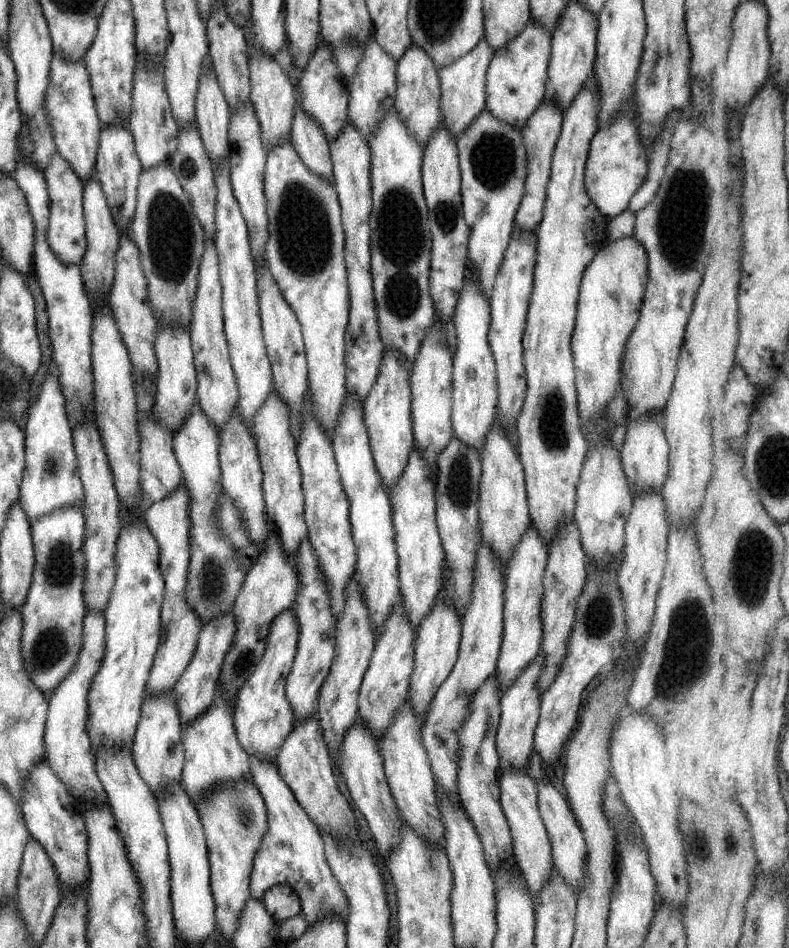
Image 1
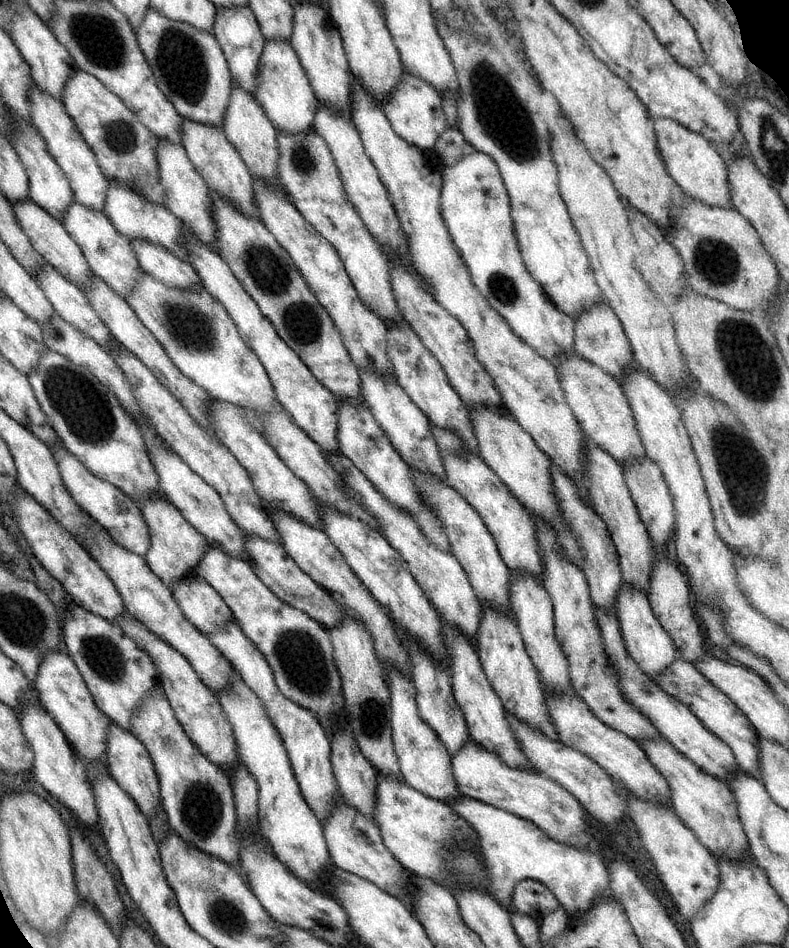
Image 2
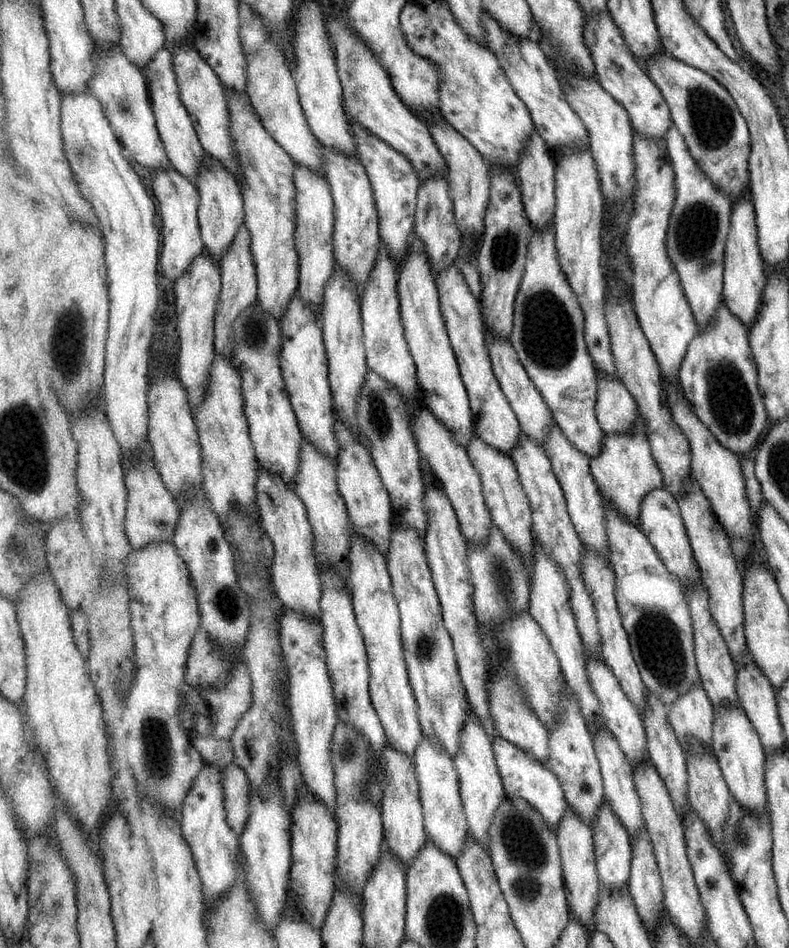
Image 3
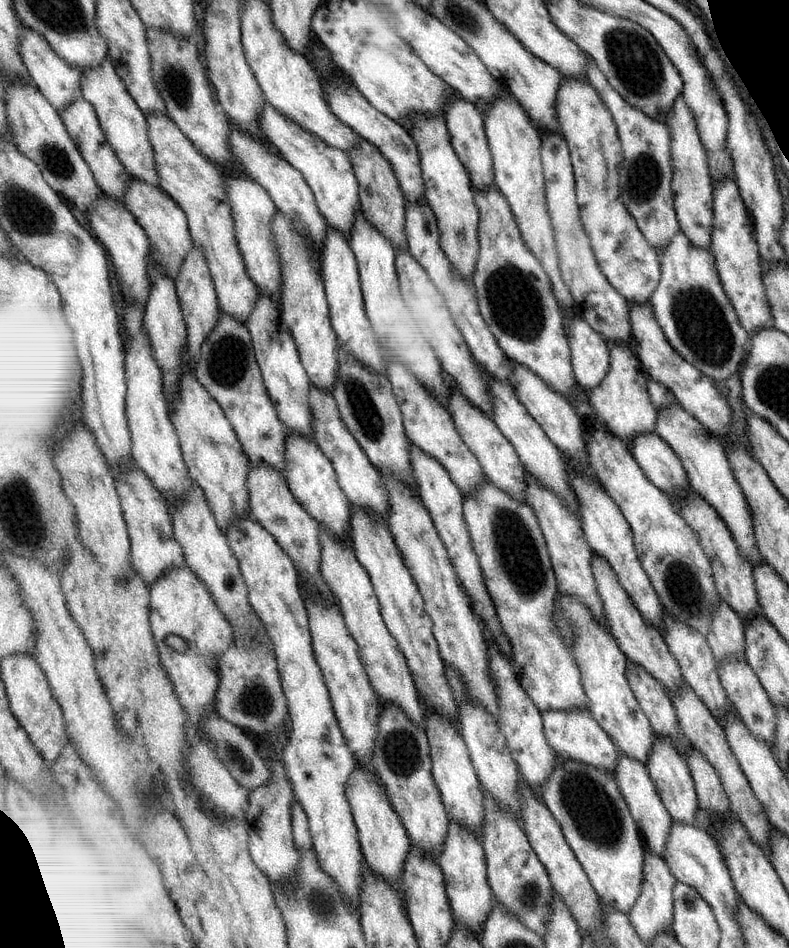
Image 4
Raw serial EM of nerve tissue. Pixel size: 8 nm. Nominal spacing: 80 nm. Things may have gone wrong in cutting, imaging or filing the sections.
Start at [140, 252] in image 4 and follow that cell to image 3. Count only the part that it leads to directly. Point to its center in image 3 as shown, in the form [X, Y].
[178, 202]

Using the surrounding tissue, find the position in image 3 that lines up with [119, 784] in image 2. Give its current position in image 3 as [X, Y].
[764, 286]

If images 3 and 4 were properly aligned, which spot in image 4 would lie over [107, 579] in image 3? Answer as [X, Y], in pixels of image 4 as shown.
[133, 632]

